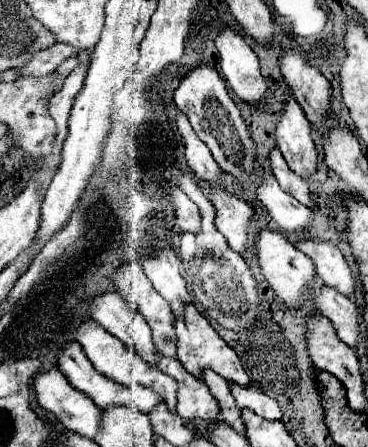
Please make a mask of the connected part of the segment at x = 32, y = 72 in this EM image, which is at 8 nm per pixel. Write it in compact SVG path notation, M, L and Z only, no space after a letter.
M55 43L47 49L41 49L21 67L21 77L45 77L53 73L65 59L77 55L77 49L65 43Z

